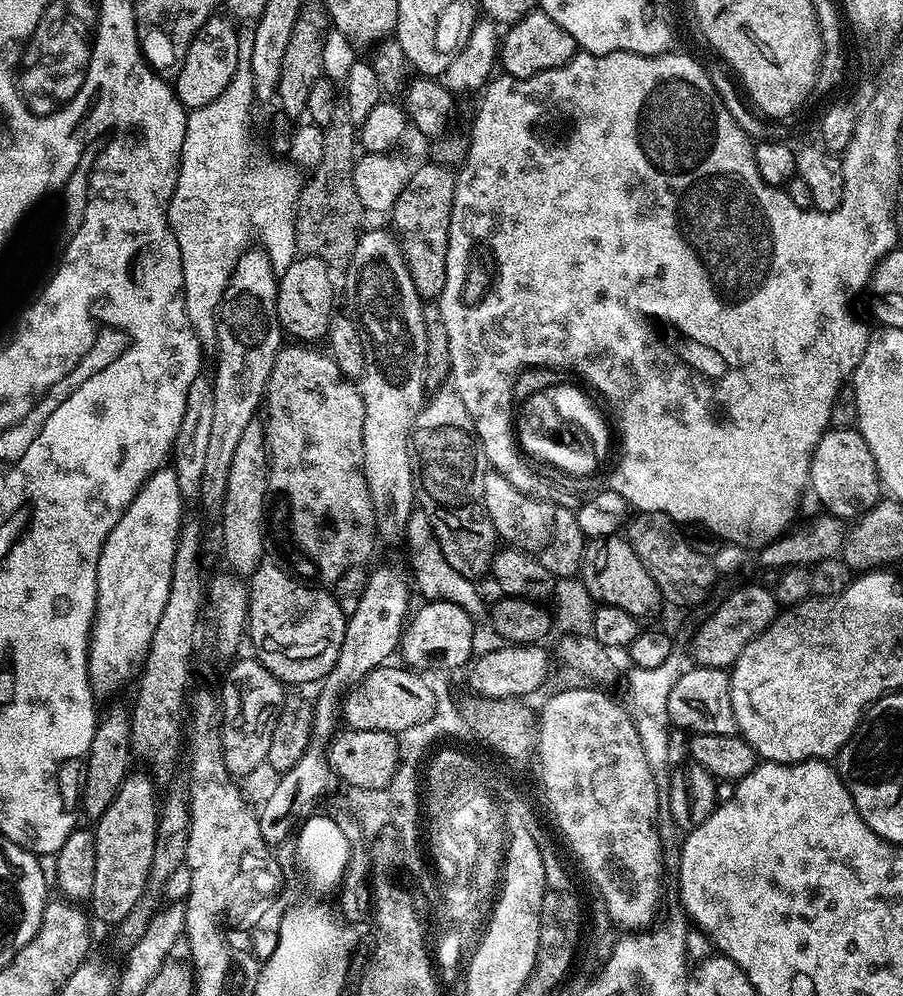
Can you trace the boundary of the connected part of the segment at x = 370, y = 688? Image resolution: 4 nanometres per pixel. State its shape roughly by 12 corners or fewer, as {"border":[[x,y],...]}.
{"border":[[407,667],[370,670],[342,700],[354,730],[399,734],[433,713]]}

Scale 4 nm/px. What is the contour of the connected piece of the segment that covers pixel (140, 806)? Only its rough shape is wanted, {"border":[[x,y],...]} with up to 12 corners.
{"border":[[122,782],[95,821],[91,915],[119,924],[142,898],[158,799]]}

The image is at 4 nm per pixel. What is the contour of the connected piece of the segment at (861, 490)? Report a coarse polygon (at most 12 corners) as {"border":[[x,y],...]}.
{"border":[[855,427],[812,451],[810,492],[859,518],[882,499],[874,454]]}

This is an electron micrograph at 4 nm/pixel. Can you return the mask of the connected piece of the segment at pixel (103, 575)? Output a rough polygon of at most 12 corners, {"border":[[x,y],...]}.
{"border":[[140,488],[98,562],[88,681],[139,677],[170,594],[185,502]]}

